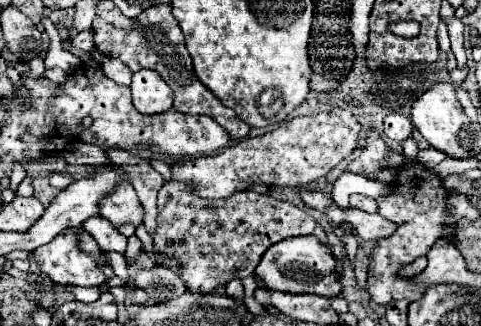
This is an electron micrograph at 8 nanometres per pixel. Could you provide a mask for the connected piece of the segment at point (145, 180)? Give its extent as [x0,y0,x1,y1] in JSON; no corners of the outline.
[108,150,164,235]

